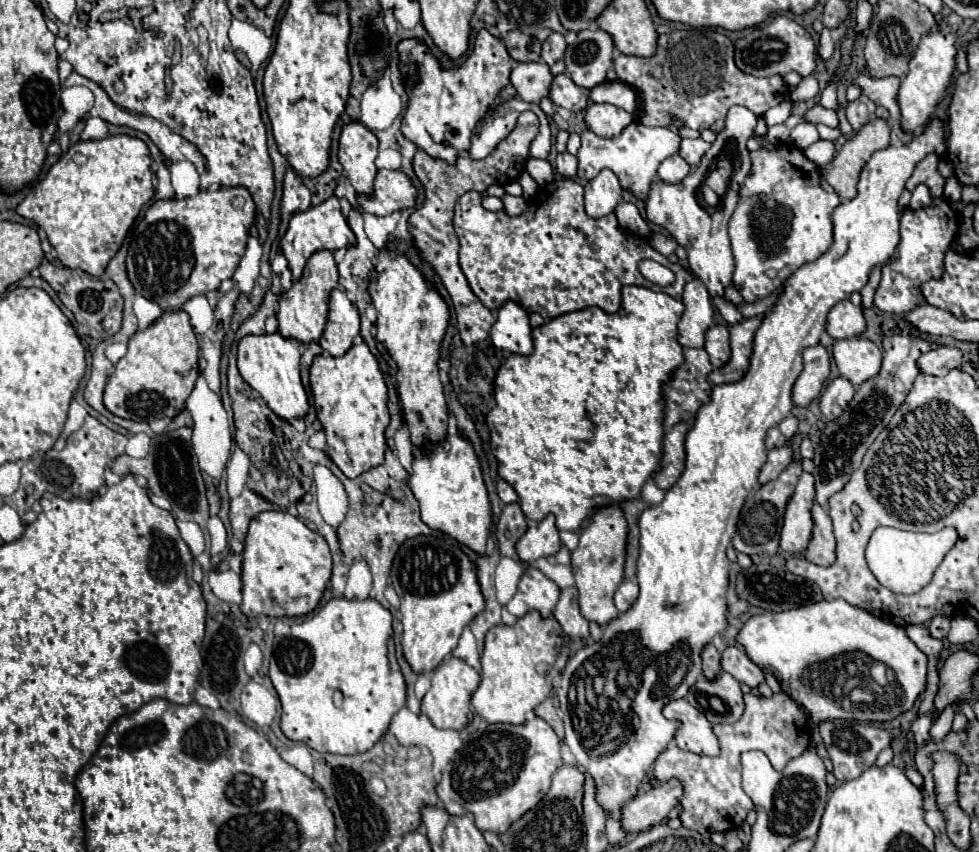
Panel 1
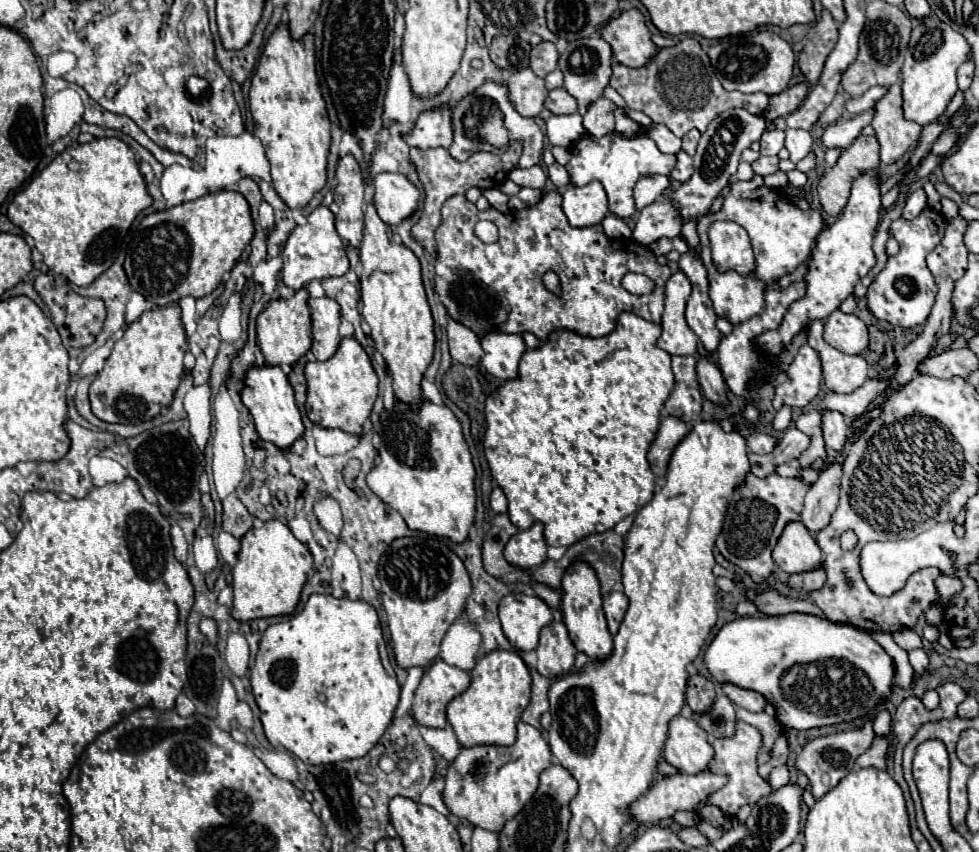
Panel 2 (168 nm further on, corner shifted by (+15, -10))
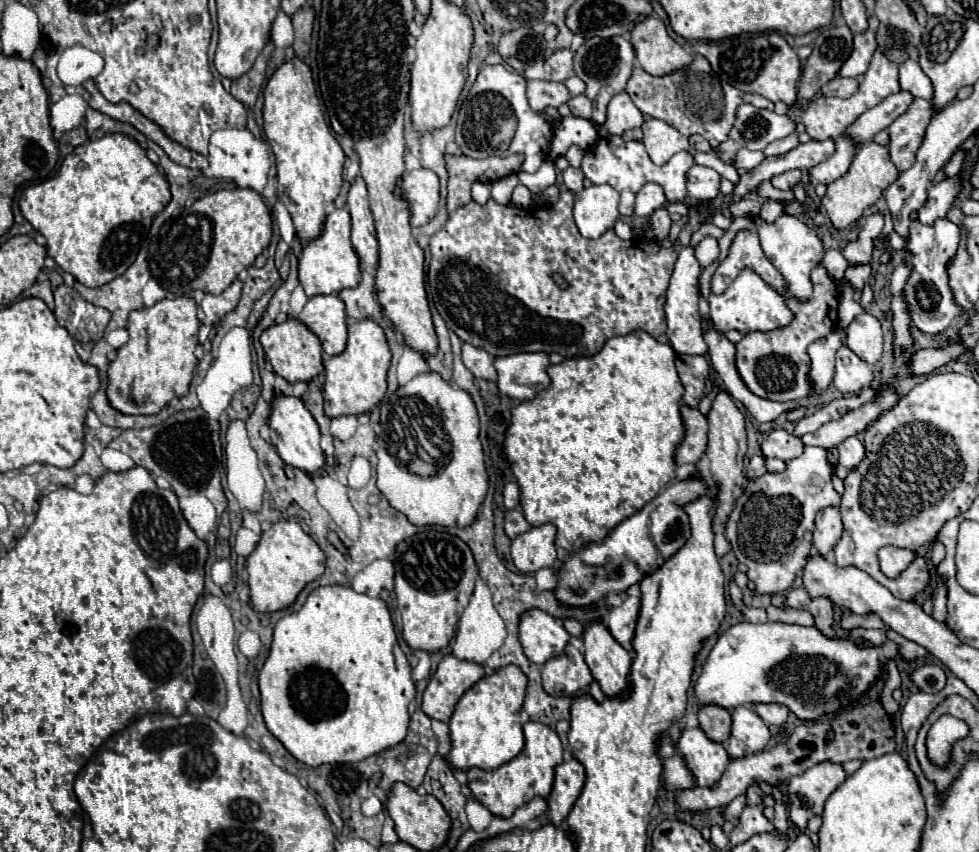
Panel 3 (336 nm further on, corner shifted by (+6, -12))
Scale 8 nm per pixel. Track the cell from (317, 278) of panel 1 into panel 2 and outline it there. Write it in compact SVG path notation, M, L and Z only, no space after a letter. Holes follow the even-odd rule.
M303 287L289 299L269 301L257 317L257 343L265 355L267 365L295 365L311 349L311 313L309 313L309 291Z

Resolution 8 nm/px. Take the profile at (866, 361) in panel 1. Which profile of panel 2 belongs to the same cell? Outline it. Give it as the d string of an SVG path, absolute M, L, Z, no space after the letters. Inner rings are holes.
M813 321L807 329L807 343L819 353L823 381L833 393L853 393L869 379L869 365L861 355L847 355L823 341L823 321Z

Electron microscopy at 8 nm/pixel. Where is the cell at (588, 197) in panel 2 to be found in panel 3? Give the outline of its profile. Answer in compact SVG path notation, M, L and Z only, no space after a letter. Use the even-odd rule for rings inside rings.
M592 185L574 193L574 221L588 239L598 239L618 221L618 191L610 185Z

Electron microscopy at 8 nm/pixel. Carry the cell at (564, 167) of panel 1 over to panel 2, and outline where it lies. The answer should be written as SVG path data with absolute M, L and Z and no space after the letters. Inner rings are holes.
M559 163L549 165L549 179L555 183L555 187L565 187L565 185L569 185L569 173L567 173L567 169L565 169L563 165L559 165Z

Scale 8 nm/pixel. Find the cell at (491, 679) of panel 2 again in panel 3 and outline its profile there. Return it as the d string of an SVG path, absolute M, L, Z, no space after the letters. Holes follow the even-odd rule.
M508 665L498 669L490 677L482 677L482 681L474 683L456 703L456 709L450 717L450 751L444 755L448 767L468 771L470 767L478 767L484 771L498 769L502 763L508 763L518 755L524 747L524 733L520 721L520 709L526 691L524 673Z

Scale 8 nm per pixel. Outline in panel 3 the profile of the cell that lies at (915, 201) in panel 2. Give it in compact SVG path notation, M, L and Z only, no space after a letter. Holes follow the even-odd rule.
M962 175L946 177L940 183L934 183L928 189L928 201L918 211L918 221L924 225L934 225L936 219L944 219L946 213L952 209L954 199L962 191Z

